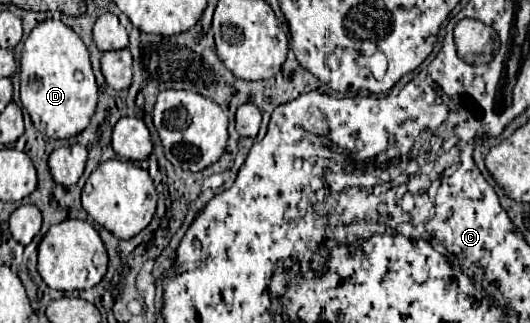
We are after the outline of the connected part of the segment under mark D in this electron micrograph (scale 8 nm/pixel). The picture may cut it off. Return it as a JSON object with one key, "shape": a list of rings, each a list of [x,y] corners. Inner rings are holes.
{"shape":[[[57,17],[45,19],[29,33],[19,65],[21,105],[29,113],[35,129],[51,139],[79,135],[95,113],[97,83],[91,71],[89,51],[77,33]]]}

